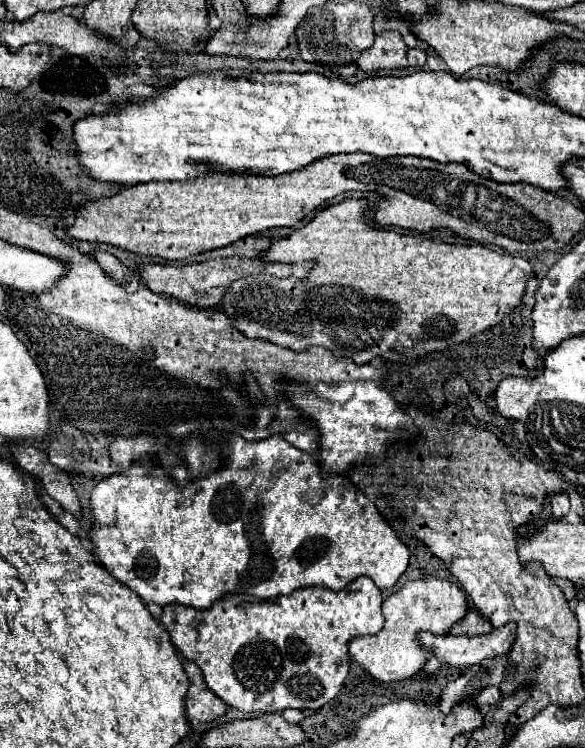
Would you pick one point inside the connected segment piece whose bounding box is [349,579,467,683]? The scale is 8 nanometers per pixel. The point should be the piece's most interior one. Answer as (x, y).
(432, 605)

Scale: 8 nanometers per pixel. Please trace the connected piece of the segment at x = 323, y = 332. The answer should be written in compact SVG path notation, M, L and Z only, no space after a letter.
M347 199L315 215L311 223L299 227L287 237L277 239L263 255L267 261L295 263L313 259L317 265L307 279L297 281L275 277L239 279L227 291L221 309L235 317L247 337L273 341L281 347L305 351L311 345L325 347L337 357L349 357L355 363L369 363L373 357L385 357L393 363L417 363L437 351L447 351L473 335L495 327L513 309L521 305L527 279L533 265L523 257L497 253L485 245L463 247L447 243L441 237L403 235L387 229L373 229L363 217L365 199Z

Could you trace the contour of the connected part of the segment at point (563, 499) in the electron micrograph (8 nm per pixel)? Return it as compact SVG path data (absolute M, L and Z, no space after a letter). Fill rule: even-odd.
M555 493L551 497L551 509L553 509L553 517L567 515L567 511L569 511L569 497L565 493L559 493L559 495Z

